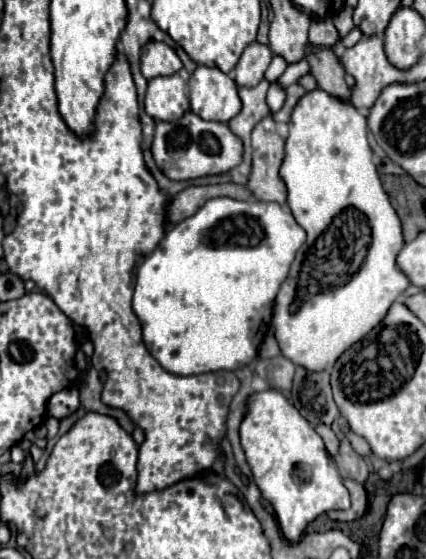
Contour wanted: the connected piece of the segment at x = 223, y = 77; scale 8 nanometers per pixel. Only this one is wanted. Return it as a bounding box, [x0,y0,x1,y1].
[187,66,241,122]

